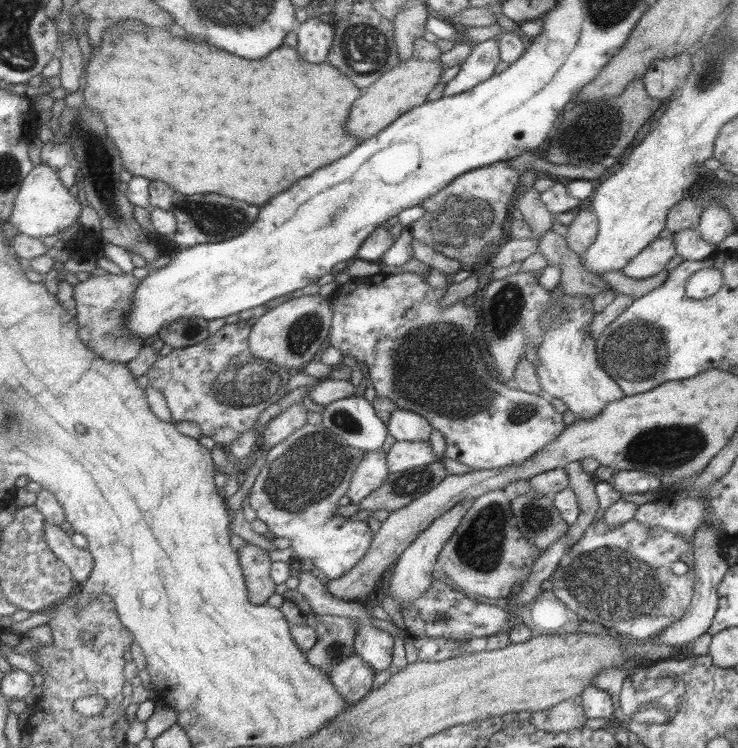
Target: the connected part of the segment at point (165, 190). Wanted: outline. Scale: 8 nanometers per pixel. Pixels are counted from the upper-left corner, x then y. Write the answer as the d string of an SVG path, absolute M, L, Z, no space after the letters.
M152 180L149 181L148 199L150 208L172 212L176 220L174 238L186 246L195 246L205 242L222 242L242 234L257 218L257 206L245 204L239 200L231 200L219 194L178 193L170 184Z

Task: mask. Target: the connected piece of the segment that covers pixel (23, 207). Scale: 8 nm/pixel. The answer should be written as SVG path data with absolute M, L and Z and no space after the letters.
M39 163L32 166L26 177L22 178L7 221L11 222L20 234L30 238L40 239L61 233L72 226L83 213L82 205L76 197L69 194L67 189L58 174L46 164Z

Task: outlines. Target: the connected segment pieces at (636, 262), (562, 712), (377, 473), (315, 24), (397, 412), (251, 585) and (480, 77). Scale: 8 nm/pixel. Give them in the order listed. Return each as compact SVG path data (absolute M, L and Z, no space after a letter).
M655 238L651 244L645 246L629 262L626 262L620 271L632 279L644 279L663 270L665 264L675 254L672 240Z
M567 699L545 710L530 712L531 718L528 722L537 729L547 732L567 732L568 730L579 729L586 721L584 710L581 705Z
M380 450L367 451L353 471L345 496L350 503L357 504L367 494L377 491L389 474L386 470L386 454Z
M310 14L305 22L299 23L294 31L297 36L297 54L311 64L325 62L333 41L333 24L320 22Z
M396 408L386 420L386 431L396 442L425 442L432 426L418 414Z
M248 543L236 553L242 568L248 601L255 605L266 603L276 586L269 577L271 561L267 552Z
M495 39L472 44L471 52L460 64L459 71L445 83L441 97L451 97L470 90L477 83L489 78L500 61L497 41Z

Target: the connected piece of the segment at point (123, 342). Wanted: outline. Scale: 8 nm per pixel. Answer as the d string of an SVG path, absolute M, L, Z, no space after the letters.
M104 273L99 276L89 275L86 280L72 286L78 337L103 360L126 363L135 358L142 347L143 341L130 337L126 331L126 316L139 283L140 280L133 275Z

